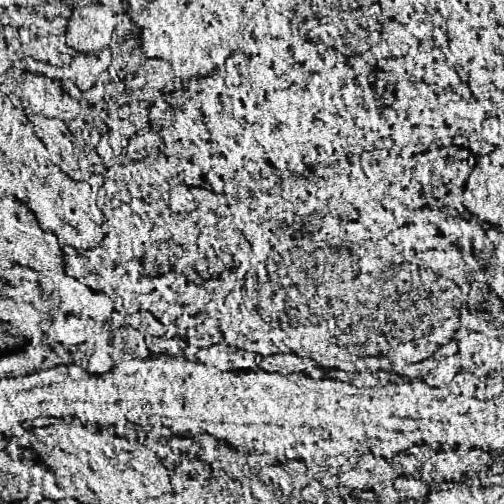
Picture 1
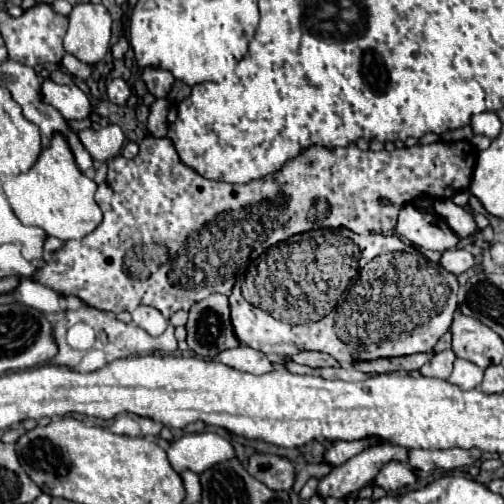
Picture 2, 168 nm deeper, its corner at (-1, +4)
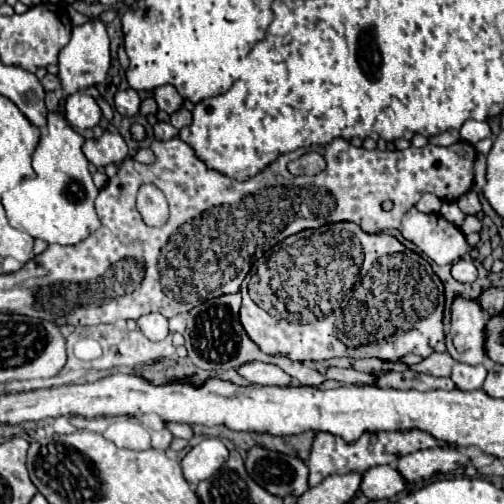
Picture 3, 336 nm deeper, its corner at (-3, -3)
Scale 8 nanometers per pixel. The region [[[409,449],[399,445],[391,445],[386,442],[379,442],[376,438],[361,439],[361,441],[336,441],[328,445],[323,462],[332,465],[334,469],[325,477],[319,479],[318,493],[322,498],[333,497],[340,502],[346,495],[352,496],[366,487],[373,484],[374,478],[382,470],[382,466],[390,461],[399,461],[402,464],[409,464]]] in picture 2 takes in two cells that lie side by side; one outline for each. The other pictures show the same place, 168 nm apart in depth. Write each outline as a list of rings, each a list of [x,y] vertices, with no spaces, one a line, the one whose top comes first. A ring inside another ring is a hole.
[[[366,438],[361,439],[361,441],[336,441],[328,445],[323,462],[327,462],[330,466],[337,467],[337,465],[346,463],[348,459],[360,453],[360,451],[366,449],[366,447],[375,445],[378,442],[379,439],[376,438]]]
[[[386,442],[370,445],[319,479],[317,494],[322,498],[333,497],[337,502],[350,493],[354,496],[366,485],[373,484],[386,463],[399,461],[409,464],[408,454],[409,449],[399,445]]]

